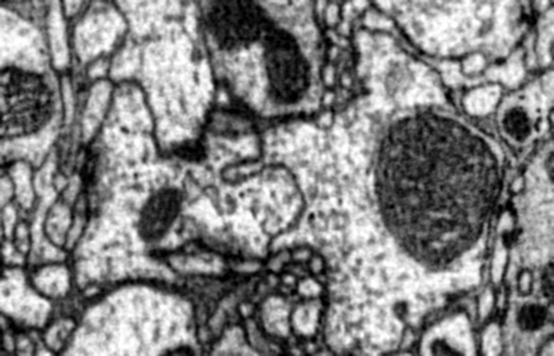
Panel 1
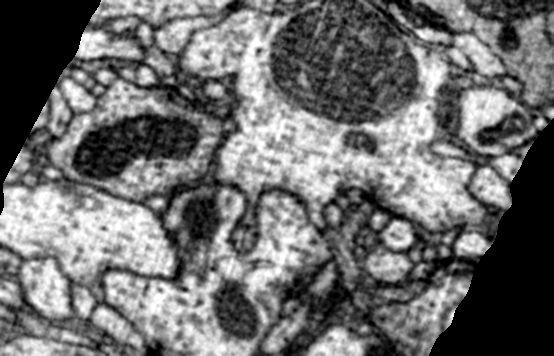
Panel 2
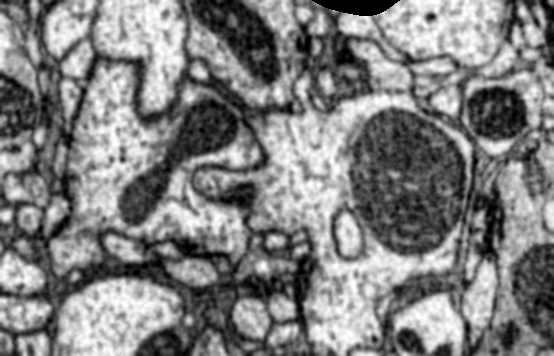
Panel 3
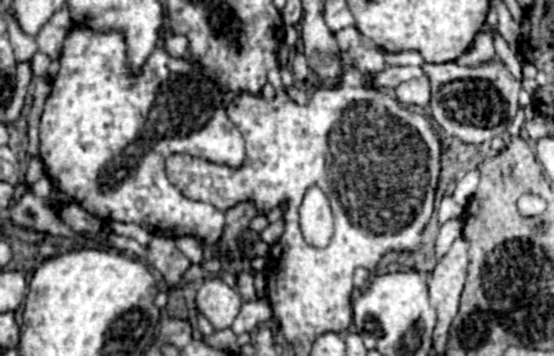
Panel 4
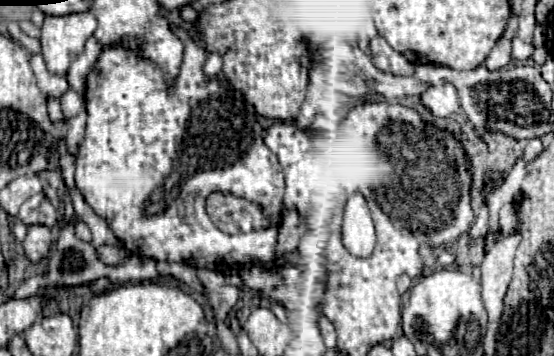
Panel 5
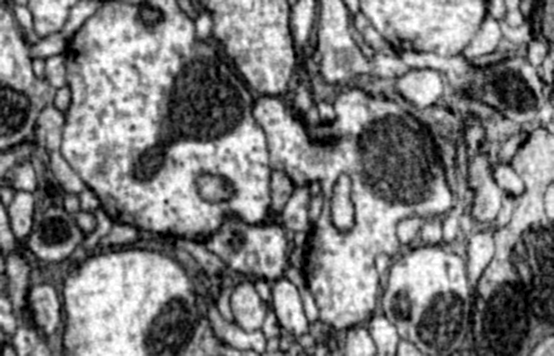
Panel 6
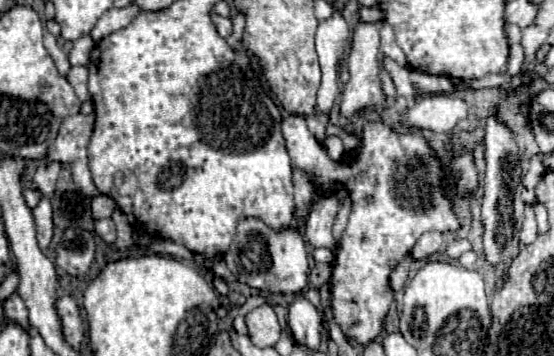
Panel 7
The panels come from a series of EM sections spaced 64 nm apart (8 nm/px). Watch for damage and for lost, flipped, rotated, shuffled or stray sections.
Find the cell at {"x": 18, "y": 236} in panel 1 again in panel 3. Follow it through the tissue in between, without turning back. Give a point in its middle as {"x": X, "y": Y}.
{"x": 6, "y": 215}

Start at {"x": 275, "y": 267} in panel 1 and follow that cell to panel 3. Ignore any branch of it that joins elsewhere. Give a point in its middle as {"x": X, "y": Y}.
{"x": 274, "y": 241}

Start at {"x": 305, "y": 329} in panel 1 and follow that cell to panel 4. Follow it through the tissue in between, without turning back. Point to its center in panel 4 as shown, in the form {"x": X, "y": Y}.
{"x": 247, "y": 290}

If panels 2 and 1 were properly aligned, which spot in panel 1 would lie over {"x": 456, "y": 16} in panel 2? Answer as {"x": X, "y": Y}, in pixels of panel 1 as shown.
{"x": 526, "y": 261}

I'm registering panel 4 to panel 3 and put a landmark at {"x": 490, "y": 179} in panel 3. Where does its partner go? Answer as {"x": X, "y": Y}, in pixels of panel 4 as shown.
{"x": 462, "y": 170}

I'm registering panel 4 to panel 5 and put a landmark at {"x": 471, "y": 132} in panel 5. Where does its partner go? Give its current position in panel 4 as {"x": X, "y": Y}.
{"x": 435, "y": 128}

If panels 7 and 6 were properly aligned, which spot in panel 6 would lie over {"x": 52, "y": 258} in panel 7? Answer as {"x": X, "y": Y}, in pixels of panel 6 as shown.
{"x": 32, "y": 249}

